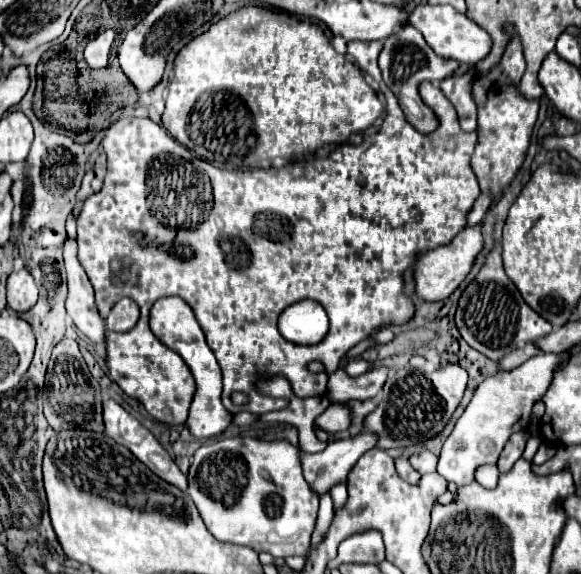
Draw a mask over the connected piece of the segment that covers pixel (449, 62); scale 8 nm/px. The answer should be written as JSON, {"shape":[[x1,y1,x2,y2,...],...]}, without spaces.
{"shape":[[404,27,404,31,394,31,390,39,384,41,382,55,378,57,378,65,382,69,384,83,398,95,398,101,409,123,421,133,431,133,438,127,438,120,433,111,422,102,418,92,418,83,422,81,444,81,458,71,458,63,454,59,444,59,432,51,432,47,424,41,422,35,414,27]]}

